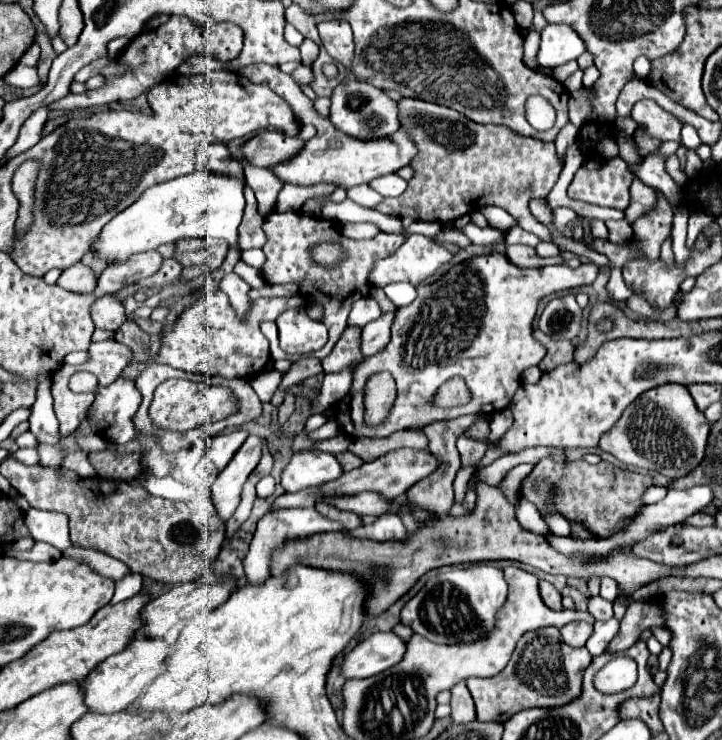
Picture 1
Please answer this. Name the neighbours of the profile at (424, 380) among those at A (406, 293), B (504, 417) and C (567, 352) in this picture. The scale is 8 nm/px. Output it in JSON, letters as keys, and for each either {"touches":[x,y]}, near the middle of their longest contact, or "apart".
{"A":{"touches":[412,300]},"B":{"touches":[500,409]},"C":{"touches":[541,344]}}

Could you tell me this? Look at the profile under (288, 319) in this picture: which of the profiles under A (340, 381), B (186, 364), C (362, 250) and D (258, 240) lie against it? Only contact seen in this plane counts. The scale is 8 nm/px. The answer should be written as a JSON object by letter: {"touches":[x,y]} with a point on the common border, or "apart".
{"A":"apart","B":{"touches":[287,310]},"C":{"touches":[327,335]},"D":"apart"}

